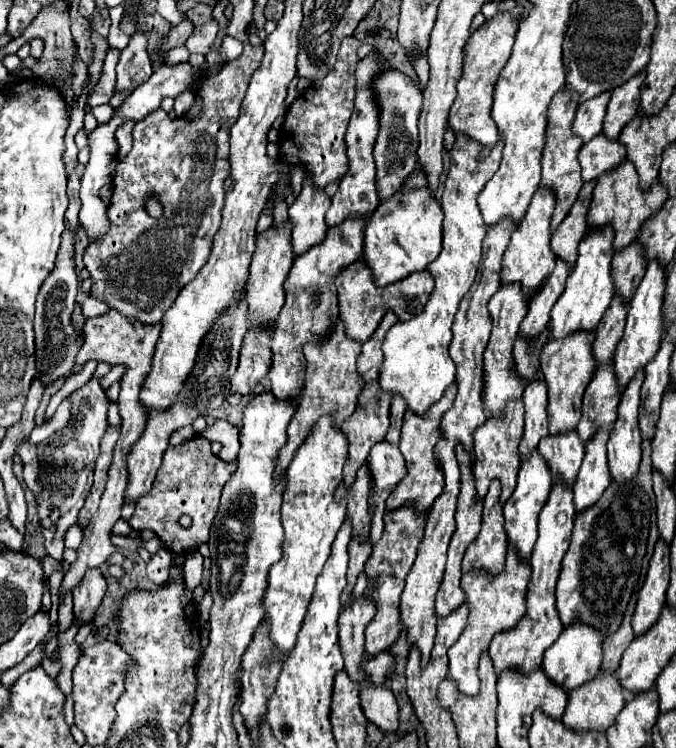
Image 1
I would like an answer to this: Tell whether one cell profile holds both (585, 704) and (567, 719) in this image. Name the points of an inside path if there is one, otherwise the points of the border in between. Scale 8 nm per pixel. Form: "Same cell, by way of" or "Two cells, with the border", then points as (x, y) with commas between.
Same cell, by way of (579, 714)

